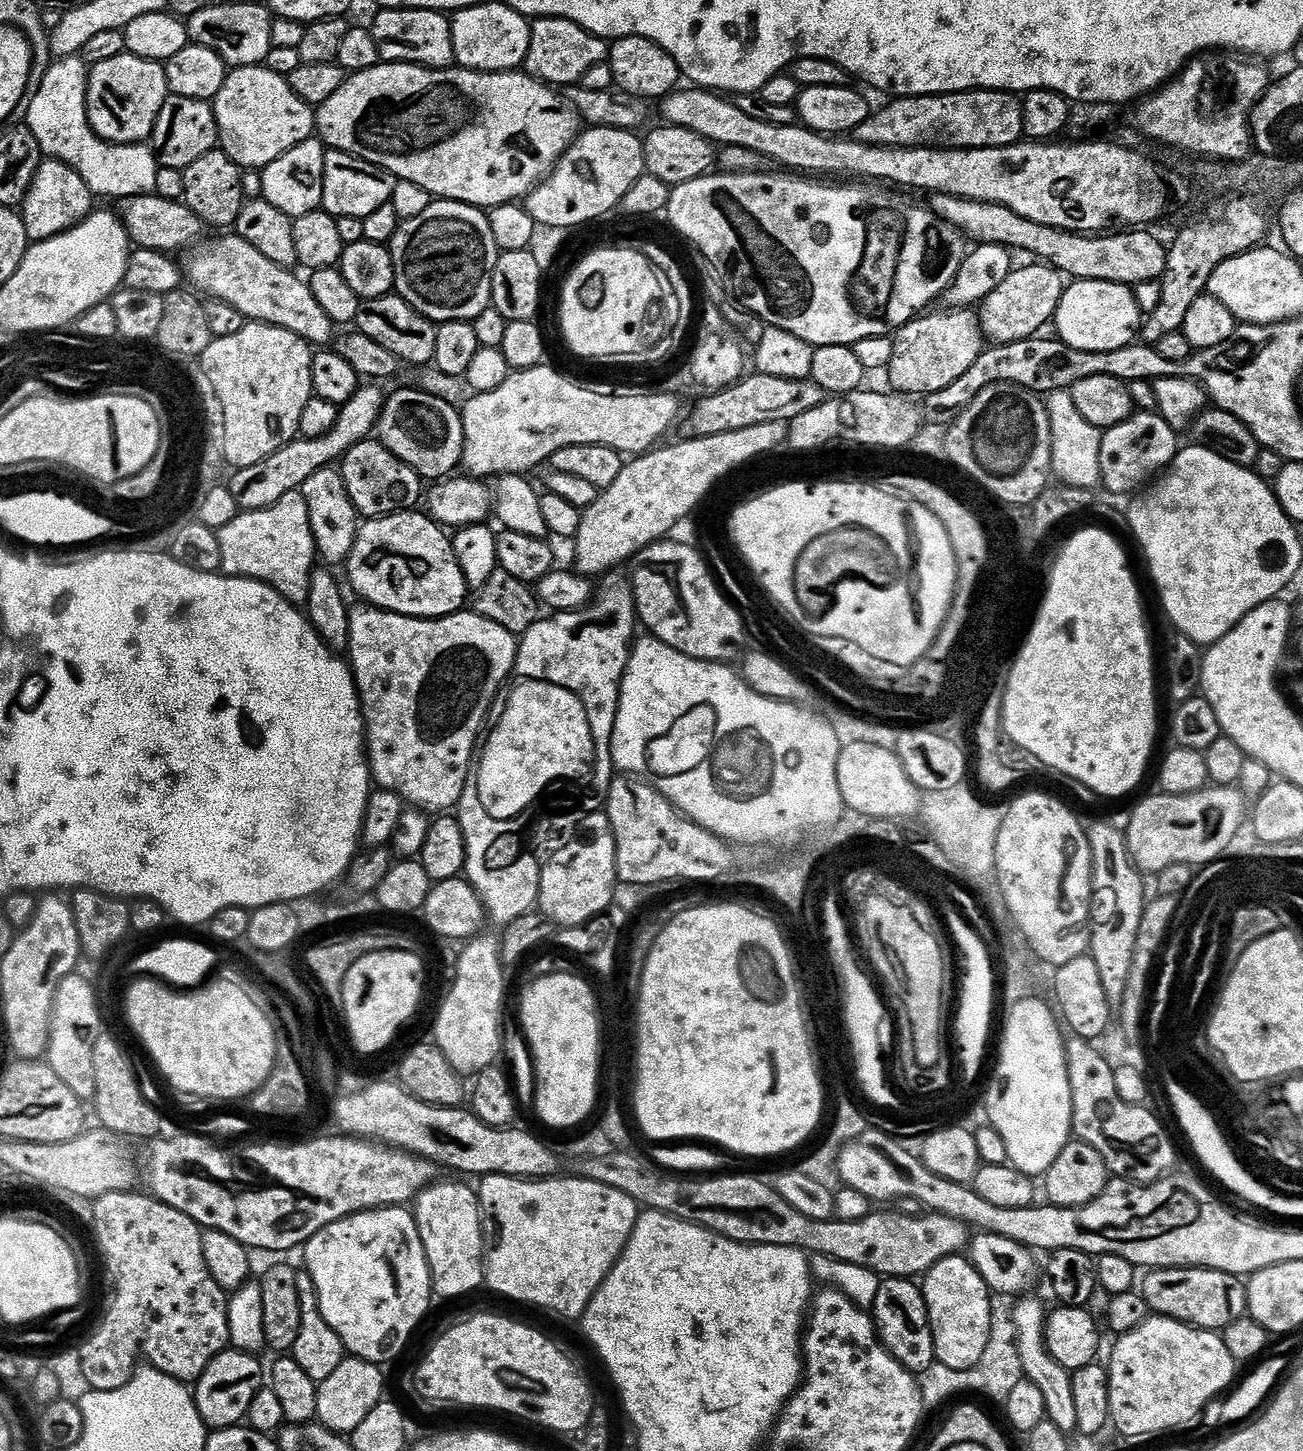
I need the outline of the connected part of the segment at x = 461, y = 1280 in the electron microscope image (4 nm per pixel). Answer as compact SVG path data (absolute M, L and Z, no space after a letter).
M456 1180L433 1182L421 1190L414 1201L414 1215L422 1246L432 1275L432 1291L444 1300L468 1296L475 1288L484 1288L484 1224L480 1221L482 1205L477 1189Z

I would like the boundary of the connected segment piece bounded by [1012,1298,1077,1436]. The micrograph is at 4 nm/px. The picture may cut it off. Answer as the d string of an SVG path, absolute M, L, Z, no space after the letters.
M1026 1298L1019 1302L1012 1313L1017 1326L1016 1341L1023 1372L1029 1381L1040 1388L1045 1400L1047 1419L1052 1420L1064 1435L1075 1433L1077 1431L1077 1404L1075 1404L1073 1394L1072 1374L1048 1351L1047 1310L1044 1310L1040 1301Z

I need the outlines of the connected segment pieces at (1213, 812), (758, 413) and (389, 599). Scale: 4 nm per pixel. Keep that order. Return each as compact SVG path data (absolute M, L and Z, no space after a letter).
M1209 786L1200 792L1185 796L1165 796L1155 794L1149 800L1144 800L1132 812L1132 821L1126 824L1128 849L1137 868L1148 874L1157 874L1164 867L1175 863L1186 863L1193 866L1199 864L1211 865L1223 852L1229 851L1240 832L1240 827L1246 824L1246 808L1244 812L1244 796L1239 787L1221 788Z
M754 372L738 384L733 384L714 395L701 397L695 404L692 420L696 426L697 437L726 433L768 421L787 421L794 419L816 406L822 405L830 394L811 378L784 379L776 375Z
M409 510L406 512L396 512L392 516L377 516L368 518L359 525L356 533L356 541L352 547L352 552L349 554L346 561L346 569L348 568L348 580L352 583L352 588L361 596L361 601L367 602L373 608L383 608L385 612L397 612L403 616L422 616L425 620L437 620L440 616L452 616L458 611L461 611L464 600L465 582L461 577L459 566L453 560L453 541L447 536L444 537L445 529L440 524L436 523L430 515L425 514L420 510Z

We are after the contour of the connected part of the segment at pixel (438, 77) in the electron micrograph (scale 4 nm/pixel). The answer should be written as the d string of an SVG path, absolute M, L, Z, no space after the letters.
M378 63L372 68L351 73L344 84L324 104L315 109L316 132L329 149L337 152L349 152L352 156L362 158L371 164L385 168L397 180L414 182L414 186L422 186L434 198L442 200L457 200L463 204L472 204L481 210L491 210L503 204L514 204L523 201L532 189L552 172L556 163L564 156L564 151L575 142L582 131L582 121L576 108L568 100L567 95L560 96L555 87L529 76L527 71L513 70L511 72L475 72L469 68L449 66L446 68L425 68L423 64L405 64L403 66L385 66Z

